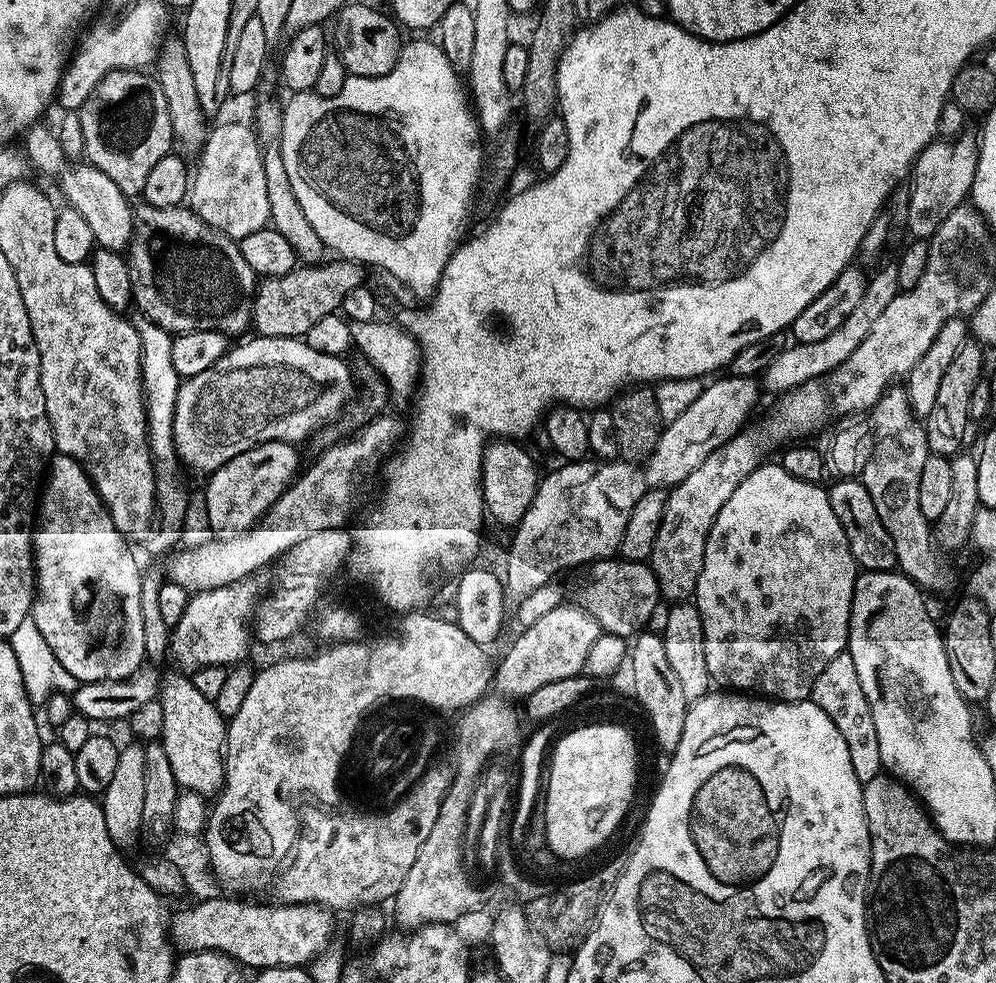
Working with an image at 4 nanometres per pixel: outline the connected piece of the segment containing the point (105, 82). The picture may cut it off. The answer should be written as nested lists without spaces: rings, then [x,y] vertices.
[[[113,70],[98,82],[91,96],[78,111],[84,139],[83,155],[87,163],[102,170],[102,174],[106,174],[106,178],[111,178],[114,186],[118,186],[118,190],[122,190],[129,198],[139,197],[143,193],[150,169],[164,156],[169,155],[174,148],[170,109],[166,104],[166,97],[157,77],[152,74],[147,76],[148,74],[144,70]]]

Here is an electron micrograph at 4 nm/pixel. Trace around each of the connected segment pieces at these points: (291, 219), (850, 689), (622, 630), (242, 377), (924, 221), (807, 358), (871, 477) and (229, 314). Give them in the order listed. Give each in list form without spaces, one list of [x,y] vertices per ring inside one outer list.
[[[262,96],[256,106],[256,120],[254,119],[254,131],[260,141],[263,154],[263,169],[266,173],[266,190],[270,203],[271,227],[276,228],[280,234],[294,248],[297,259],[303,265],[319,265],[326,256],[324,243],[318,238],[313,226],[302,213],[302,208],[294,196],[293,186],[287,177],[285,162],[282,160],[281,134],[282,118],[284,117],[283,103],[270,96]]]
[[[847,650],[840,652],[838,658],[830,658],[826,670],[814,678],[812,703],[826,714],[830,714],[830,722],[838,726],[838,734],[846,738],[846,750],[850,750],[850,763],[854,765],[854,774],[861,784],[870,782],[870,778],[881,775],[884,763],[878,751],[878,734],[874,731],[874,718],[870,715],[870,702],[866,702],[866,694],[862,694],[862,682],[858,682],[858,670],[854,666],[854,658],[850,658]]]
[[[623,558],[603,559],[589,563],[586,571],[578,600],[595,618],[601,630],[632,638],[649,627],[648,619],[662,604],[662,597],[660,582],[647,563]]]
[[[259,334],[253,335],[253,337],[253,340],[248,340],[245,344],[238,345],[237,348],[236,345],[229,347],[228,353],[222,358],[218,358],[218,362],[214,362],[214,366],[210,366],[210,370],[202,370],[202,374],[189,376],[181,383],[176,405],[174,406],[174,446],[179,461],[185,469],[193,468],[196,472],[211,474],[217,472],[226,462],[230,462],[230,458],[234,458],[259,444],[265,444],[271,440],[297,442],[296,440],[306,439],[308,435],[309,439],[325,422],[339,417],[340,413],[348,407],[353,399],[352,380],[354,384],[354,372],[348,369],[347,359],[331,356],[330,354],[318,354],[318,350],[314,350],[314,346],[310,346],[302,338],[266,337]]]
[[[968,134],[959,138],[937,138],[920,151],[910,173],[912,193],[906,199],[906,232],[909,237],[928,240],[936,233],[938,226],[942,226],[942,222],[946,222],[946,218],[950,218],[950,214],[954,214],[954,210],[958,210],[958,206],[971,197],[979,154],[977,141],[973,137],[971,140]]]
[[[896,267],[883,268],[876,270],[881,270],[881,272],[871,273],[866,286],[866,294],[862,294],[862,302],[858,302],[858,306],[847,316],[846,322],[842,322],[842,326],[834,330],[834,334],[829,334],[827,338],[822,338],[819,342],[793,343],[770,362],[768,368],[762,373],[762,388],[765,393],[788,392],[789,389],[797,388],[798,385],[810,380],[827,377],[829,372],[842,366],[842,362],[846,362],[846,358],[850,358],[850,354],[854,354],[858,346],[862,346],[874,322],[882,315],[882,310],[886,310],[886,306],[890,306],[890,302],[894,302],[894,298],[902,291]]]
[[[893,386],[884,392],[879,402],[870,410],[870,421],[873,426],[874,444],[869,461],[862,473],[866,490],[870,490],[870,498],[874,498],[874,506],[878,509],[878,518],[882,518],[882,526],[894,538],[897,553],[924,552],[934,544],[934,537],[930,522],[918,510],[918,481],[922,475],[922,465],[929,456],[928,444],[923,423],[910,406],[907,389],[902,386]]]
[[[137,203],[126,255],[135,307],[166,331],[214,330],[232,338],[249,331],[258,285],[256,272],[242,258],[239,243],[211,228],[191,207],[155,208]]]

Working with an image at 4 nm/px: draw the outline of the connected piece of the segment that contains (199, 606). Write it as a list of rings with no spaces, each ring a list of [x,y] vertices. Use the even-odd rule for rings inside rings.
[[[247,578],[226,586],[205,592],[193,592],[189,595],[188,605],[182,618],[170,632],[170,656],[176,659],[175,667],[191,674],[198,668],[206,666],[236,666],[248,652],[248,636],[250,640],[250,617],[254,612],[256,596],[255,579]]]

